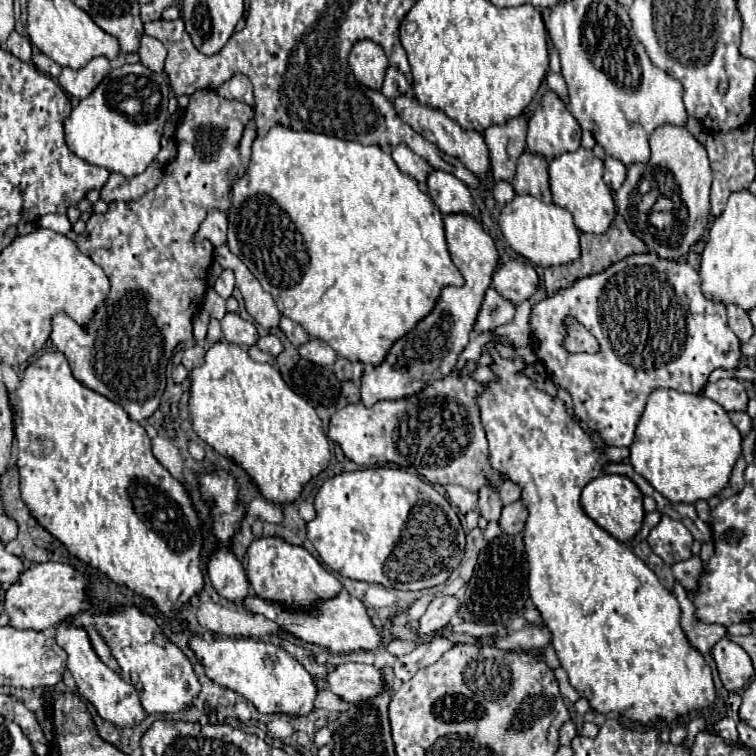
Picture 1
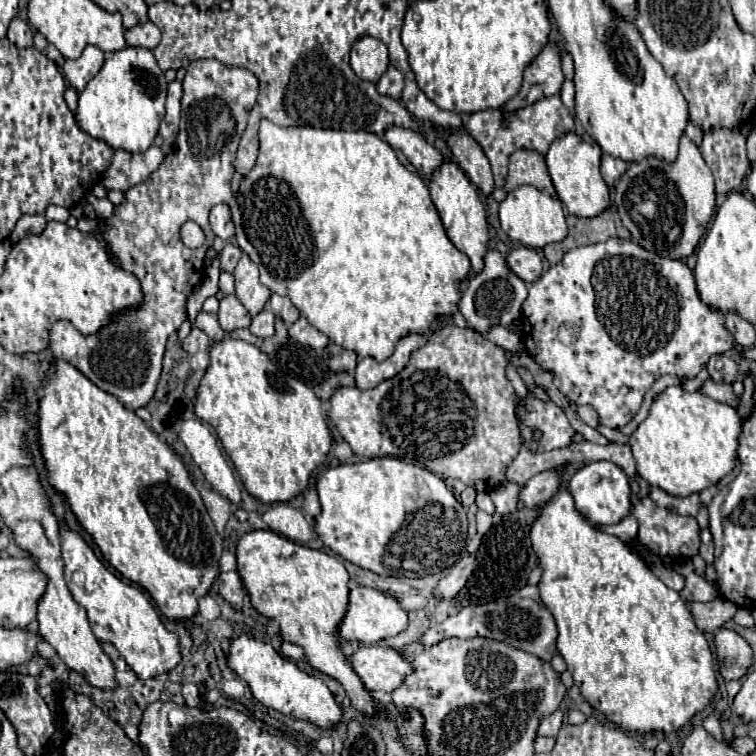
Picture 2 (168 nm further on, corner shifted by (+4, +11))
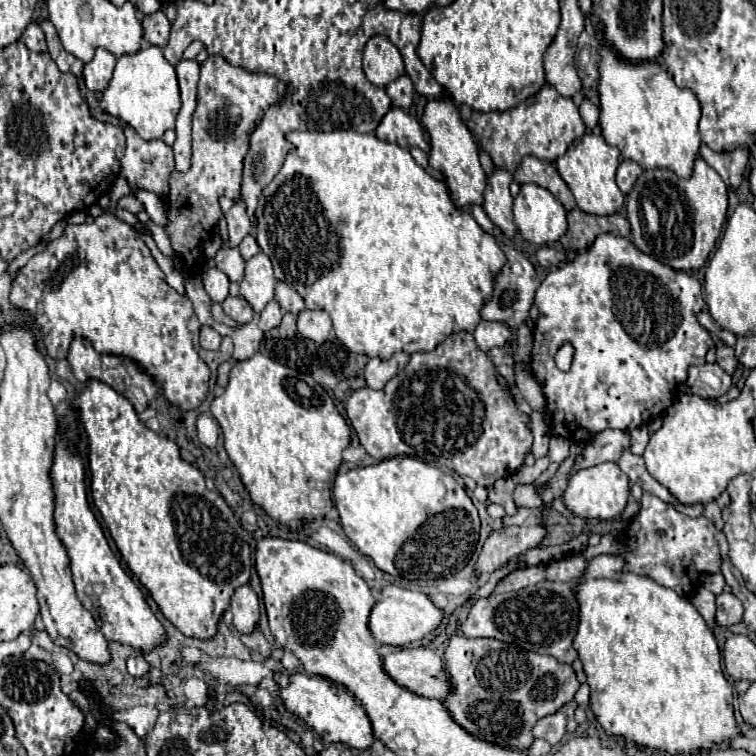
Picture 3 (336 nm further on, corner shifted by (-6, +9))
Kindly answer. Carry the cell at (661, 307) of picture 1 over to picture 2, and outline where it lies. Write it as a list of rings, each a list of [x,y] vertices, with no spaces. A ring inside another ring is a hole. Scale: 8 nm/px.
[[[607,239],[603,243],[595,243],[595,245],[587,245],[587,247],[577,247],[571,249],[569,253],[565,253],[565,257],[561,259],[561,263],[551,265],[547,273],[543,273],[529,289],[529,295],[523,303],[523,343],[529,351],[529,355],[541,365],[541,369],[553,373],[553,385],[565,395],[569,397],[573,403],[577,405],[591,405],[597,415],[599,415],[599,423],[607,425],[611,429],[621,429],[625,427],[639,411],[641,403],[643,403],[643,395],[649,391],[649,387],[653,385],[653,381],[665,373],[671,375],[685,375],[685,377],[695,377],[701,367],[705,367],[709,363],[709,357],[713,355],[723,355],[731,349],[735,349],[735,341],[733,335],[725,329],[725,315],[709,305],[705,305],[699,299],[697,287],[695,287],[695,277],[693,271],[681,261],[681,259],[667,259],[667,257],[659,257],[657,253],[651,253],[647,249],[643,249],[641,245],[633,243],[633,241],[625,241],[625,239]]]

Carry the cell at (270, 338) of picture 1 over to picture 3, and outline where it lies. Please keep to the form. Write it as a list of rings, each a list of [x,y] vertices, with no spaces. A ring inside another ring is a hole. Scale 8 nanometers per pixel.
[[[269,301],[267,307],[259,315],[259,329],[261,331],[269,331],[269,329],[277,327],[281,323],[281,317],[283,317],[283,311],[281,311],[279,303],[277,301]]]

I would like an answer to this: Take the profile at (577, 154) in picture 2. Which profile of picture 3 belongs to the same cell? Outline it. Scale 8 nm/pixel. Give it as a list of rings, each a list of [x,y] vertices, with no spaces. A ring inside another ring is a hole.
[[[587,133],[565,151],[563,157],[555,161],[555,167],[571,193],[575,195],[575,201],[581,211],[591,215],[613,215],[623,207],[625,195],[619,191],[615,183],[615,171],[621,163],[621,155],[617,147],[611,147],[601,135]]]

